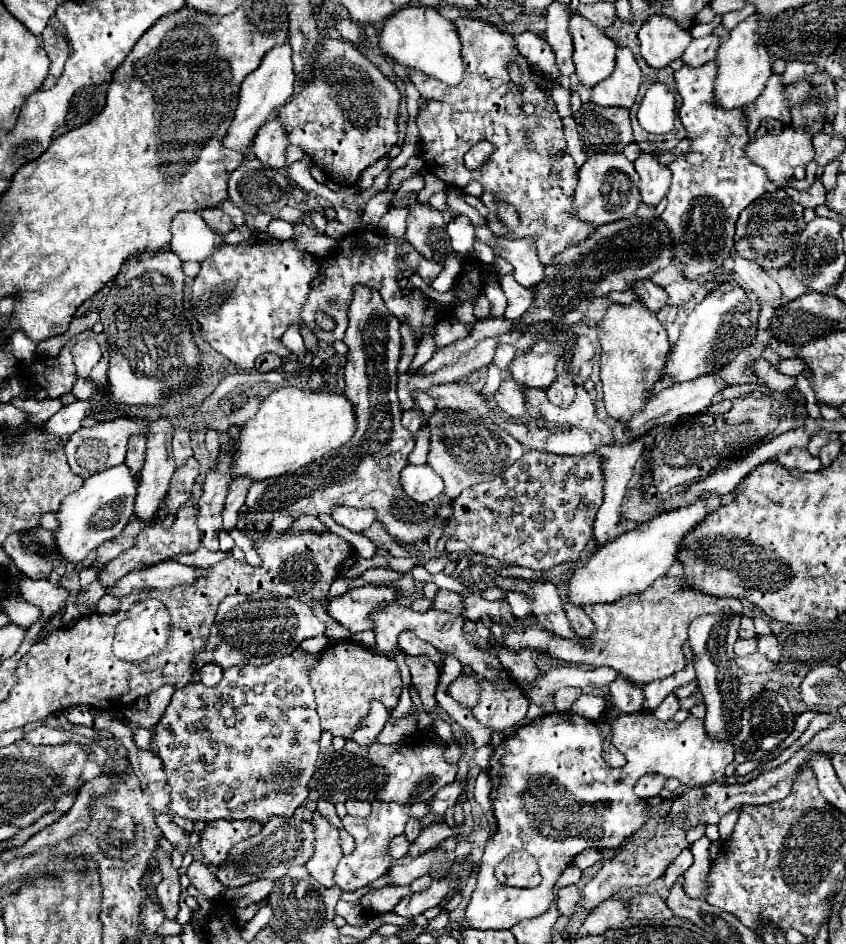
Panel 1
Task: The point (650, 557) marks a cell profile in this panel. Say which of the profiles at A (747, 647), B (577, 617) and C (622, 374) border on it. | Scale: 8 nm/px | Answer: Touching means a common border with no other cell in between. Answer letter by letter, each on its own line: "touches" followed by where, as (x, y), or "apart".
A: apart
B: touches (576, 605)
C: apart

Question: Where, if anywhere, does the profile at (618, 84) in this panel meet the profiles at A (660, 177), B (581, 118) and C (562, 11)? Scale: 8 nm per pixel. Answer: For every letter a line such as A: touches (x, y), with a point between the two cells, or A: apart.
A: apart
B: touches (608, 106)
C: apart

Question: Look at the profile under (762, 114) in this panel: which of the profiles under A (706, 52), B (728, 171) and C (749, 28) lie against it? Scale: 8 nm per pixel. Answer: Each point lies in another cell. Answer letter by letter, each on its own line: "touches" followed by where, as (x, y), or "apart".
A: apart
B: touches (747, 121)
C: touches (763, 89)

